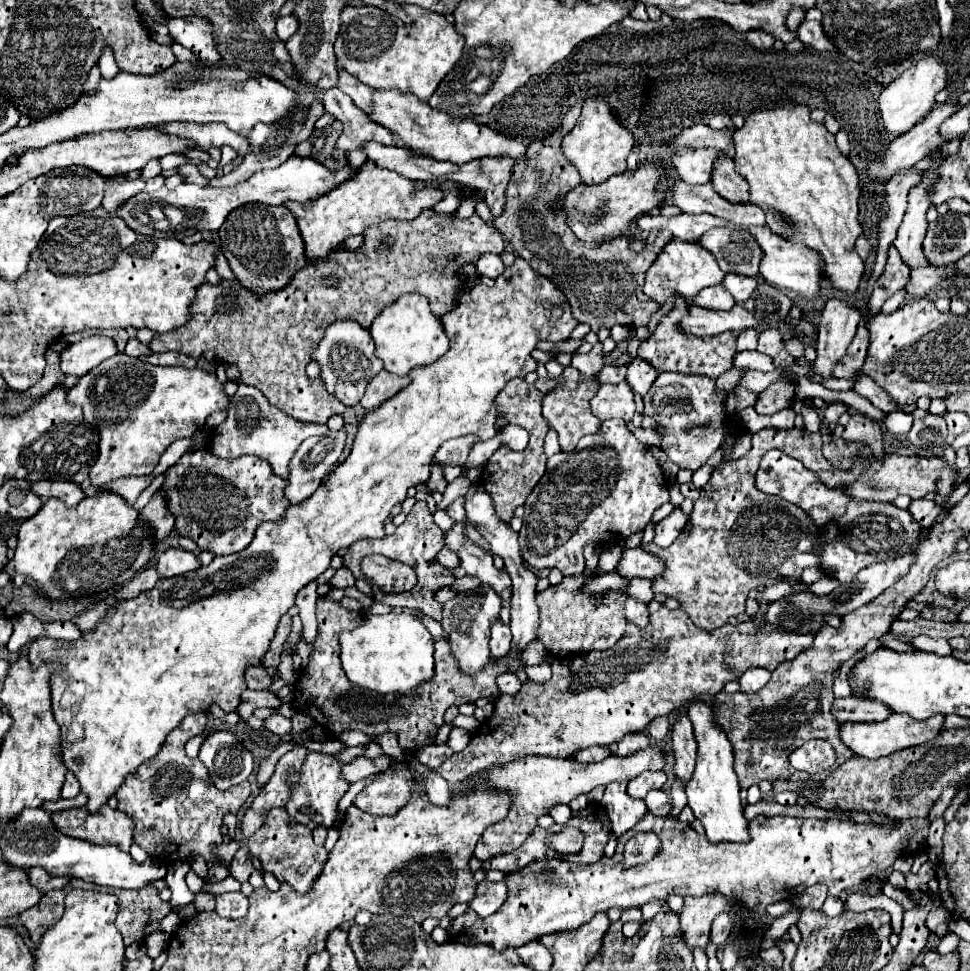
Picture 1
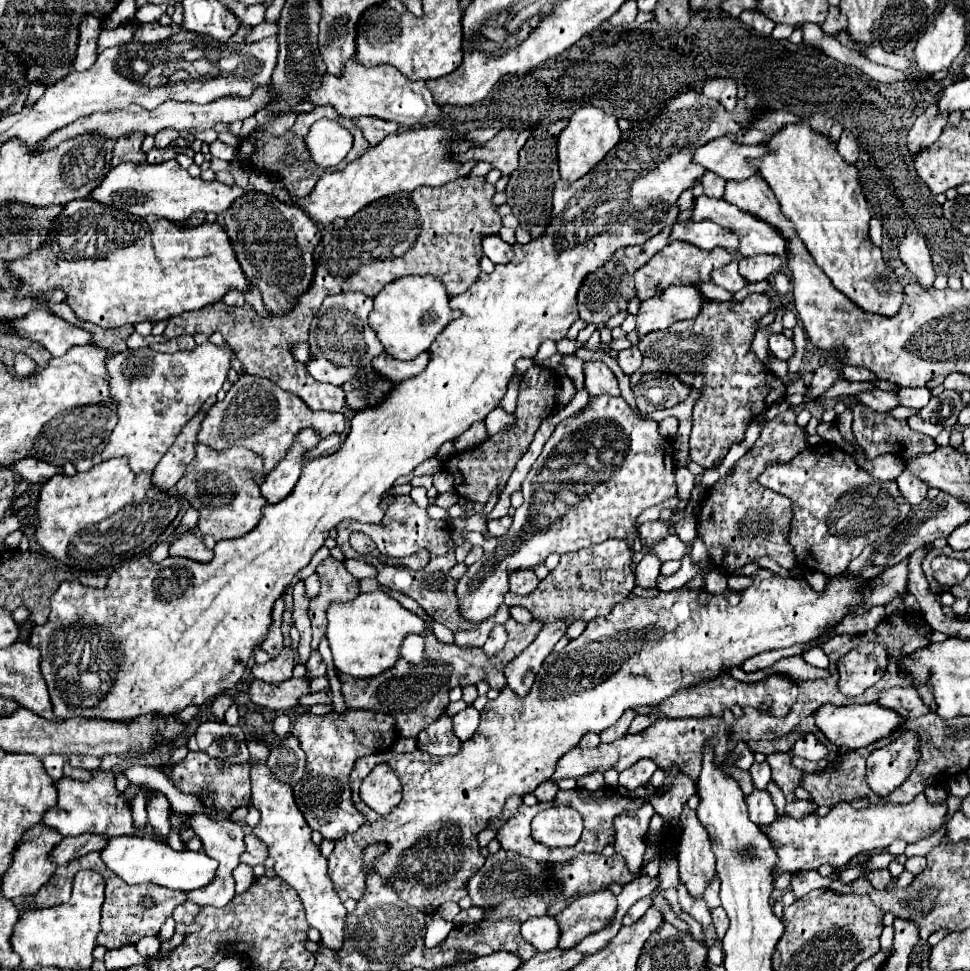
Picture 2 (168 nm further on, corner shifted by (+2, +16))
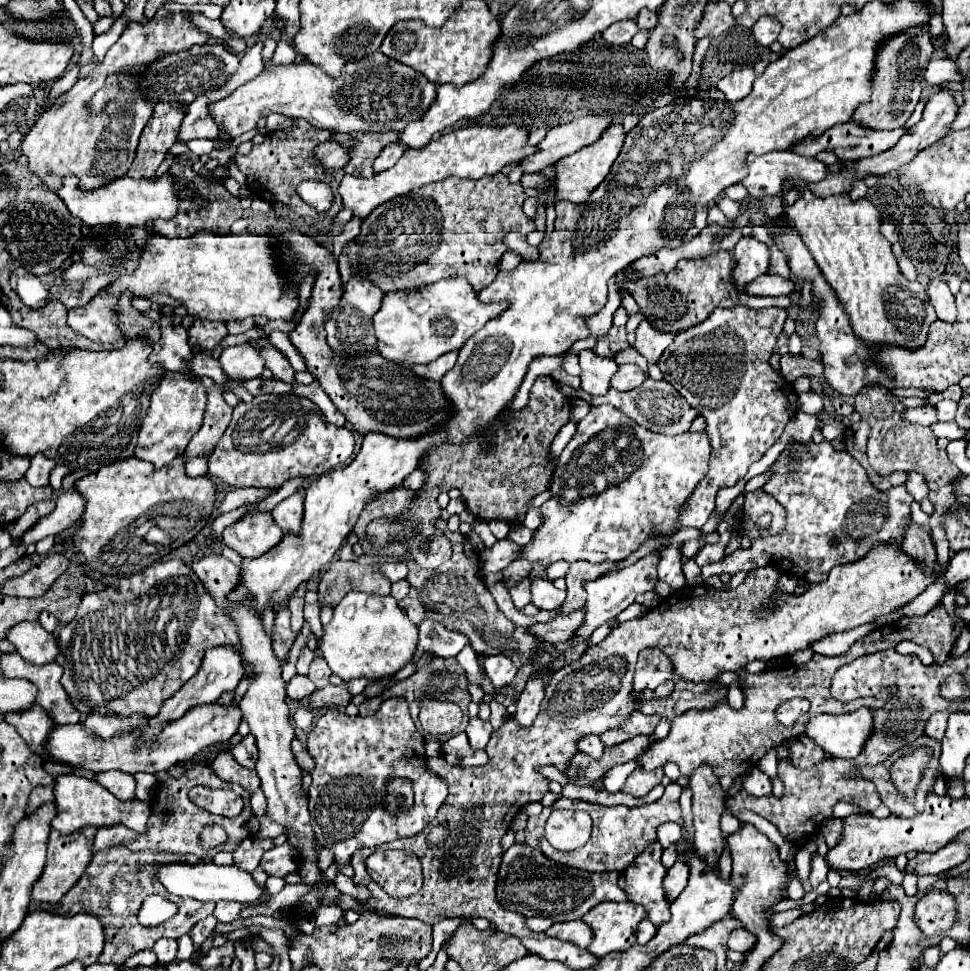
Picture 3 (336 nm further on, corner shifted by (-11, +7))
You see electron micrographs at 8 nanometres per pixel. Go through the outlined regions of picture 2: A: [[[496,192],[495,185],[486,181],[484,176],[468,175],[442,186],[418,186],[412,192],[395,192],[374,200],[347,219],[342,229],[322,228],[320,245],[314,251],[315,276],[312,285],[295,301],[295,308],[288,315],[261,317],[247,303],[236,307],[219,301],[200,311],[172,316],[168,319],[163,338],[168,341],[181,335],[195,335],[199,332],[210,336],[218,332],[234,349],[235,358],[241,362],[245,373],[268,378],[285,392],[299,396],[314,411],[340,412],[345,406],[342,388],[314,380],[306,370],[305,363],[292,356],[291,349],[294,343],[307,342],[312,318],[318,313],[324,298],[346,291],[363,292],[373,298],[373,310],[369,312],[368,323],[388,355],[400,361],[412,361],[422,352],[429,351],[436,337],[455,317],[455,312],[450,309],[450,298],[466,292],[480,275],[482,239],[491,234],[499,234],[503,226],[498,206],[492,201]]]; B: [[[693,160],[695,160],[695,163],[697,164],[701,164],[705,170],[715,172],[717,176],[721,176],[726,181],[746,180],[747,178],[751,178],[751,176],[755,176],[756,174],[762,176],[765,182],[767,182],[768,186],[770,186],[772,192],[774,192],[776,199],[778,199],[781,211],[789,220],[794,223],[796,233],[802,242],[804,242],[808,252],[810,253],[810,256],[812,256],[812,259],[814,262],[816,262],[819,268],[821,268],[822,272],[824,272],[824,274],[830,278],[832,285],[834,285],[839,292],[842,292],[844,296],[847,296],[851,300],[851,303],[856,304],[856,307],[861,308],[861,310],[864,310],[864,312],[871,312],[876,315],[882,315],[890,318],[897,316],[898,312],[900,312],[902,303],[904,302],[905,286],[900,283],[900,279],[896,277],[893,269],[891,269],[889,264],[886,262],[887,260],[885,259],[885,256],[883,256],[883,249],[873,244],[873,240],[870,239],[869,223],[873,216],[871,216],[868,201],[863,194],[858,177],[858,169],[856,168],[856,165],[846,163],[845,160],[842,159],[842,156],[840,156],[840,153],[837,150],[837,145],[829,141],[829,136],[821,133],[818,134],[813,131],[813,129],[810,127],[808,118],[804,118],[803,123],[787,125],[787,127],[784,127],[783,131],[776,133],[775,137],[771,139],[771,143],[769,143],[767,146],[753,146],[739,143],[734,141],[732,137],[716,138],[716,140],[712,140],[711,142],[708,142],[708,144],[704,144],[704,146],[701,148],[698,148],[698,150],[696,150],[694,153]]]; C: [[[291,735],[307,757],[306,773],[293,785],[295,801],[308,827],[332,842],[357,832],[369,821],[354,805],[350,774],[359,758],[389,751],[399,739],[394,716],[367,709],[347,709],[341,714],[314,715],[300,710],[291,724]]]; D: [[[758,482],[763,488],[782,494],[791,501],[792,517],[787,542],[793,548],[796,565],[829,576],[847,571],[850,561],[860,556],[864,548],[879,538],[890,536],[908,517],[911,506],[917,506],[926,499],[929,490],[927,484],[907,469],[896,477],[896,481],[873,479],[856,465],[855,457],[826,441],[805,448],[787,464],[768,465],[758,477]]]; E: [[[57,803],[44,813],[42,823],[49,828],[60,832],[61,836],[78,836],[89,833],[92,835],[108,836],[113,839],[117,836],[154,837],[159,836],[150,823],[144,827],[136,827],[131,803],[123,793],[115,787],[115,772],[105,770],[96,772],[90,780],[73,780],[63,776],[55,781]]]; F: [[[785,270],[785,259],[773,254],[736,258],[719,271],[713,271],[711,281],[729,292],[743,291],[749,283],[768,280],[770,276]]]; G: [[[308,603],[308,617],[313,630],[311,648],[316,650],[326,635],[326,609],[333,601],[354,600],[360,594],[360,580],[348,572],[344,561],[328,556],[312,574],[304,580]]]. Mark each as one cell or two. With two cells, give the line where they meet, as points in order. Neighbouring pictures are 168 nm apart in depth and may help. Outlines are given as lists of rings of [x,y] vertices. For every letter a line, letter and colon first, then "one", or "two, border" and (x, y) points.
A: two, border (451, 296), (435, 275), (413, 274), (389, 281), (373, 299)
B: two, border (765, 146), (768, 148), (768, 151), (758, 161), (757, 173)
C: one
D: two, border (895, 481), (894, 483), (899, 493), (911, 505)
E: one
F: two, border (738, 258), (738, 270), (749, 282)
G: two, border (315, 572), (319, 580), (318, 592), (309, 599)

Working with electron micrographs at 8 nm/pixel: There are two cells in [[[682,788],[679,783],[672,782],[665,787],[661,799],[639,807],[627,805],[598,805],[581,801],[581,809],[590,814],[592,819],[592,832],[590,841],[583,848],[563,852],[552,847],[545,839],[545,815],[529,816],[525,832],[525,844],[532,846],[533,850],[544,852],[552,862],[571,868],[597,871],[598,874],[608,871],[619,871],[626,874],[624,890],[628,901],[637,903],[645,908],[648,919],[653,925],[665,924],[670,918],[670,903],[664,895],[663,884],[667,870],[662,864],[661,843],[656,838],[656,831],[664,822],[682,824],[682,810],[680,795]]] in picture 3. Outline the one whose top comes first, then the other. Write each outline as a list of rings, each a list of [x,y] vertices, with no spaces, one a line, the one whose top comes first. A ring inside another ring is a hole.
[[[672,782],[665,787],[661,799],[639,807],[627,805],[598,805],[581,801],[581,809],[590,814],[592,819],[592,832],[590,841],[583,848],[574,851],[563,852],[552,847],[545,839],[544,828],[545,815],[529,816],[525,832],[525,844],[532,846],[533,850],[544,852],[552,862],[571,868],[597,871],[598,874],[608,871],[624,872],[631,865],[635,857],[638,857],[645,848],[656,841],[656,831],[664,822],[682,824],[682,810],[680,807],[680,795],[682,788],[679,783]]]
[[[656,839],[624,871],[624,890],[628,901],[643,906],[655,926],[665,924],[670,918],[670,903],[664,895],[662,884],[667,874],[662,864],[663,851]]]

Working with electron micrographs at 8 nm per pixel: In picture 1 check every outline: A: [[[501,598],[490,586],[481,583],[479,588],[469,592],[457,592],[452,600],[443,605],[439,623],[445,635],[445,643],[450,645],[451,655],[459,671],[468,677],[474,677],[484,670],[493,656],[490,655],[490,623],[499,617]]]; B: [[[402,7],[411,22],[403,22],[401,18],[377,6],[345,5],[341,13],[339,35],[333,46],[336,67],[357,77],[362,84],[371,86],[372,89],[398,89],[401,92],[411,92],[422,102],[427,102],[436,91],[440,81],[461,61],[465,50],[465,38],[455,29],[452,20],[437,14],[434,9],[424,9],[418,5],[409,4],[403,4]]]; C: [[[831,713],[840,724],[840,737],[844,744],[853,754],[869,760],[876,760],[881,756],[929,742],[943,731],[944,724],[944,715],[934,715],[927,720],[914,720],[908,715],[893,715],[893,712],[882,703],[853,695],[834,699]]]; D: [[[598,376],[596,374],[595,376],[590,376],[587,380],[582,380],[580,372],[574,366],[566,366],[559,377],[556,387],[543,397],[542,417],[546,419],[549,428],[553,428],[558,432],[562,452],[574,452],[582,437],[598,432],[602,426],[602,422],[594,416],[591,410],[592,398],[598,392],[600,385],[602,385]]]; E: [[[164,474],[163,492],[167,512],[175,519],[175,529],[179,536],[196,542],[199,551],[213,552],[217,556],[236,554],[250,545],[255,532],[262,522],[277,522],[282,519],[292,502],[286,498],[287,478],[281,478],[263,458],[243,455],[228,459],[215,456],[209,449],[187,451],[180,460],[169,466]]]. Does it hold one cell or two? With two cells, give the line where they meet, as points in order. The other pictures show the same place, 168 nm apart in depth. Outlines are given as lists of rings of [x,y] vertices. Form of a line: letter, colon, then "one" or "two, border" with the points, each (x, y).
A: one
B: one
C: two, border (892, 715), (879, 721), (846, 721), (840, 725)
D: one
E: one

